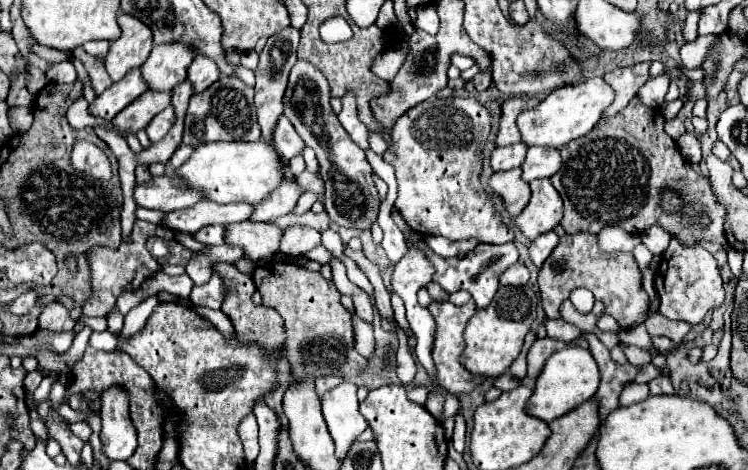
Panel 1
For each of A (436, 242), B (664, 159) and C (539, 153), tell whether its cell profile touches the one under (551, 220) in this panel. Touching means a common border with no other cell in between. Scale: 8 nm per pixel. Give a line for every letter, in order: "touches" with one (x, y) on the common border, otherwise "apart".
A: apart
B: touches (560, 198)
C: touches (539, 178)

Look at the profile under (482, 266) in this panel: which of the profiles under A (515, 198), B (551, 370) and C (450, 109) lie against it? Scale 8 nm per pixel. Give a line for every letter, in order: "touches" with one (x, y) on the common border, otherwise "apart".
A: apart
B: apart
C: touches (496, 243)

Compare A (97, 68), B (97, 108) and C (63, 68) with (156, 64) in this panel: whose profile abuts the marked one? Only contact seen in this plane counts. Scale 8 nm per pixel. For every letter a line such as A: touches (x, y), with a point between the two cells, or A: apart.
A: apart
B: touches (144, 79)
C: apart

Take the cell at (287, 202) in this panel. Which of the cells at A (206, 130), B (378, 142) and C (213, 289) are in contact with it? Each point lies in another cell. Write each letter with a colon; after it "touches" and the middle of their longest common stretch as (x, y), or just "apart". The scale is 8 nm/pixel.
A: apart
B: apart
C: apart

